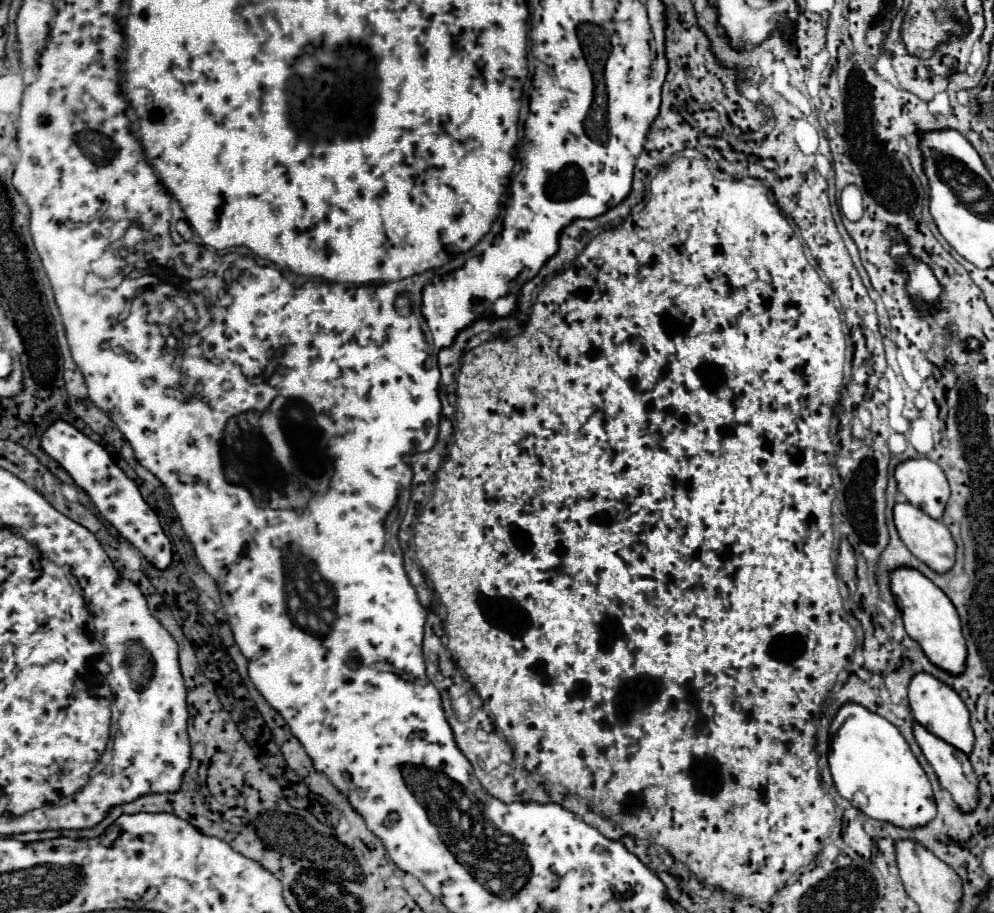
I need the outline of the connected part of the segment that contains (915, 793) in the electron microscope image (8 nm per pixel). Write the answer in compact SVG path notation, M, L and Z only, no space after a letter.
M844 703L830 723L828 763L838 793L872 819L922 827L936 815L930 781L900 731L858 703Z

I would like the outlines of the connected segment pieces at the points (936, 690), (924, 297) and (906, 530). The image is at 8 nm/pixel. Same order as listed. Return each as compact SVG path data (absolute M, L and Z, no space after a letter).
M922 671L922 673L916 673L910 679L908 697L910 697L910 707L912 707L912 713L914 713L914 719L920 725L924 725L930 733L938 735L946 743L950 743L956 749L970 755L972 745L974 745L974 733L972 733L972 727L970 727L970 713L968 713L968 707L964 705L962 697L952 687L948 687L946 683L942 683L934 675L928 675L928 673Z
M902 241L902 243L896 243L890 247L890 255L910 273L910 281L908 281L908 293L916 297L918 305L922 303L934 303L938 301L938 295L942 291L942 287L938 285L936 277L932 275L930 267L912 259L908 255L908 245Z
M896 503L894 505L894 525L898 529L900 539L912 551L912 555L916 555L928 567L932 567L938 573L946 573L954 565L956 545L954 545L954 539L952 539L948 527L942 521L932 519L930 515L926 515L924 511L920 511L918 507L914 507L910 503Z

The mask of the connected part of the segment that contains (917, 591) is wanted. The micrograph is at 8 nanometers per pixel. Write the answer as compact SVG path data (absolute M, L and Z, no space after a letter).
M896 567L890 575L890 589L896 599L898 609L902 611L906 633L920 643L926 657L940 669L958 675L964 671L966 663L966 643L962 637L960 617L956 615L956 607L952 607L952 601L944 591L934 585L928 577L924 577L920 571L912 567Z

